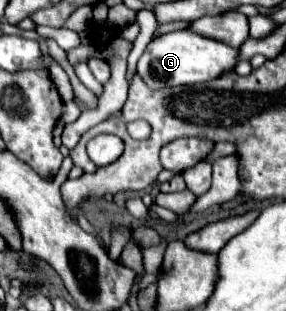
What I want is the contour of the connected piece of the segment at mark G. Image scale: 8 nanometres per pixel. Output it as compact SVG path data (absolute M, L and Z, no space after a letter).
M192 29L166 33L158 39L152 39L148 49L138 61L138 73L152 89L162 85L190 85L190 83L204 83L210 79L218 79L222 73L230 71L238 63L240 49L234 49L222 41L204 37Z

